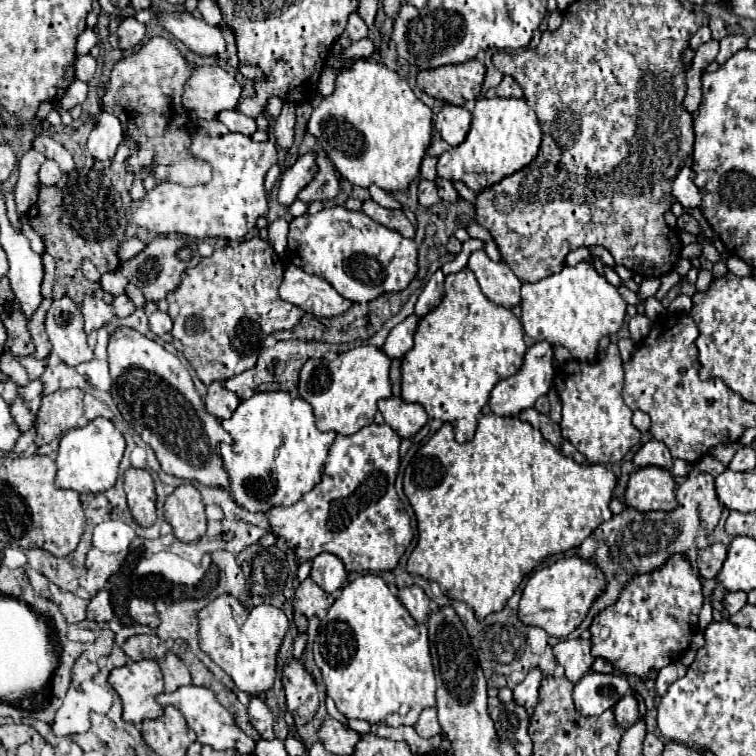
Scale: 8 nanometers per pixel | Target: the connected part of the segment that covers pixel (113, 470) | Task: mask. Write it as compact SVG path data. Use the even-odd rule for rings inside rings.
M95 418L83 428L73 428L61 436L57 450L57 488L71 488L75 492L105 492L117 480L119 462L125 452L125 438L107 418Z

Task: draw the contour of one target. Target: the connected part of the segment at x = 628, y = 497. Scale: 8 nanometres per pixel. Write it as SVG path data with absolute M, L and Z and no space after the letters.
M657 466L635 470L625 490L625 504L641 512L673 510L677 506L673 476Z

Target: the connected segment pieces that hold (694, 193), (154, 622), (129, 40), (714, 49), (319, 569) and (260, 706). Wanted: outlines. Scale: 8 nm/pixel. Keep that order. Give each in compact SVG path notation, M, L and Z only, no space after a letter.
M681 168L677 178L673 180L673 196L683 204L683 208L699 208L701 206L701 188L693 182L695 174L691 168Z
M133 598L129 602L129 614L135 622L145 624L149 628L157 628L159 626L159 614L155 610L155 606L143 598Z
M129 16L129 18L121 20L121 24L117 28L117 36L119 36L119 48L131 50L141 44L141 40L145 36L145 24L139 24L133 16Z
M709 40L709 42L701 44L701 46L697 48L697 52L695 52L695 58L693 58L693 62L691 62L691 68L687 70L687 72L689 72L689 74L687 74L687 80L701 78L703 70L715 60L717 52L719 52L719 42L717 42L717 40Z
M319 554L313 560L313 568L311 568L311 578L315 580L315 584L319 584L325 592L333 594L335 590L339 590L347 578L343 562L335 556L335 554Z
M253 696L249 702L249 720L253 724L253 728L261 734L261 738L265 740L273 740L273 714L269 710L269 706L265 704L263 698Z

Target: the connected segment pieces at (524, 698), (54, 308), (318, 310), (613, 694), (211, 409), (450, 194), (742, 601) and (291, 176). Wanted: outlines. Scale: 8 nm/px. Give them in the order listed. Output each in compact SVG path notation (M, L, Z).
M533 668L527 672L525 680L513 688L513 700L523 706L527 712L531 712L537 706L539 700L539 684L543 680L543 674L539 668Z
M53 302L45 318L45 332L53 346L51 350L65 364L77 366L93 360L93 350L89 350L87 334L83 332L83 316L75 302Z
M293 264L285 268L279 296L285 302L299 306L303 312L315 314L317 318L333 318L337 314L343 314L353 304L351 300L337 294L329 282L311 276Z
M621 672L613 674L585 674L573 690L573 702L577 710L585 716L603 714L607 708L613 708L629 690L629 682Z
M213 382L207 388L207 394L205 394L203 402L205 402L205 410L209 414L223 420L223 418L231 418L233 410L239 404L239 398L233 392L229 392L221 382Z
M437 178L437 190L439 190L441 200L447 200L447 202L455 202L455 200L459 200L457 190L455 190L453 184L451 184L449 180L445 180L445 178Z
M729 592L723 600L723 606L729 610L729 614L737 614L745 604L747 604L745 592Z
M315 152L299 156L299 160L291 168L287 168L279 180L277 200L285 206L291 206L293 200L297 198L297 194L311 182L315 172L317 172Z

